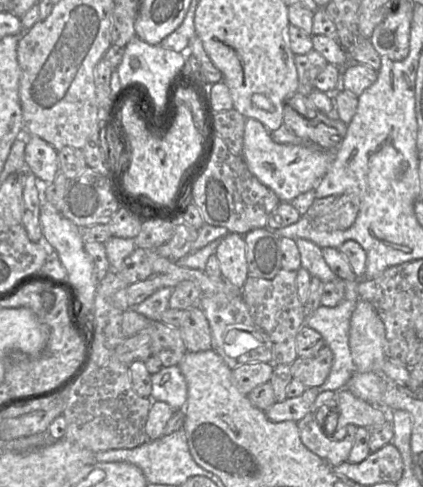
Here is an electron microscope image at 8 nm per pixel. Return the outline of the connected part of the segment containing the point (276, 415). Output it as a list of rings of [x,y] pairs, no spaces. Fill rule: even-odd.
[[[309,387],[299,397],[287,398],[281,402],[276,401],[264,412],[272,422],[298,422],[310,412],[318,394],[319,387]]]

